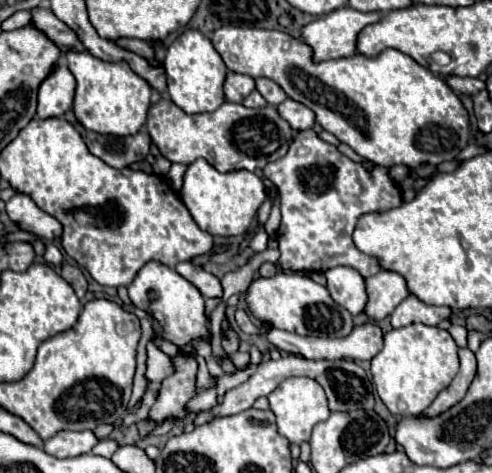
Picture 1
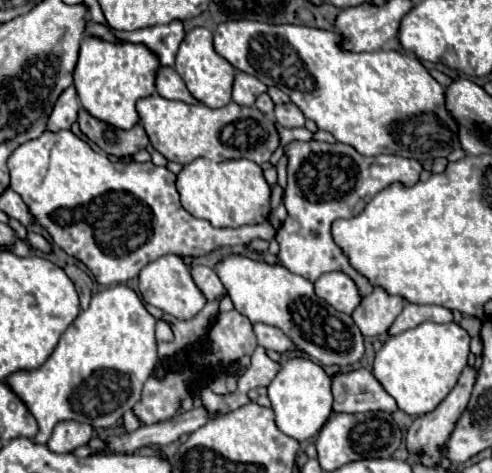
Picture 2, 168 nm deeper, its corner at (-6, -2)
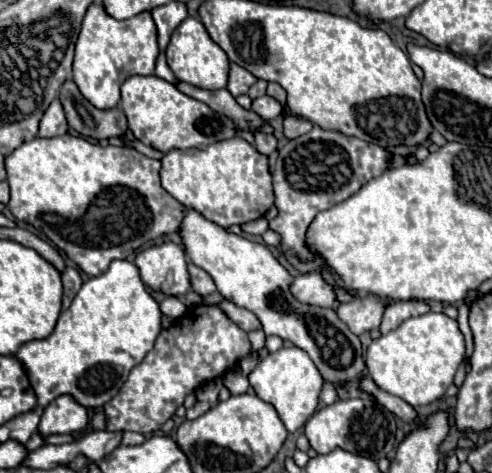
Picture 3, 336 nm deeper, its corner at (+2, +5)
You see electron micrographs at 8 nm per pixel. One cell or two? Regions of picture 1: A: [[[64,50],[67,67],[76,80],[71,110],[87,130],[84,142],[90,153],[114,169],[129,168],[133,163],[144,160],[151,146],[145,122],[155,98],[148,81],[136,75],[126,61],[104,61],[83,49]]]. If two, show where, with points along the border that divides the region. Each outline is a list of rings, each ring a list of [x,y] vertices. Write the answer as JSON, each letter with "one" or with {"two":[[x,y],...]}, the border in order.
{"A":{"two":[[144,126],[126,136],[87,130]]}}

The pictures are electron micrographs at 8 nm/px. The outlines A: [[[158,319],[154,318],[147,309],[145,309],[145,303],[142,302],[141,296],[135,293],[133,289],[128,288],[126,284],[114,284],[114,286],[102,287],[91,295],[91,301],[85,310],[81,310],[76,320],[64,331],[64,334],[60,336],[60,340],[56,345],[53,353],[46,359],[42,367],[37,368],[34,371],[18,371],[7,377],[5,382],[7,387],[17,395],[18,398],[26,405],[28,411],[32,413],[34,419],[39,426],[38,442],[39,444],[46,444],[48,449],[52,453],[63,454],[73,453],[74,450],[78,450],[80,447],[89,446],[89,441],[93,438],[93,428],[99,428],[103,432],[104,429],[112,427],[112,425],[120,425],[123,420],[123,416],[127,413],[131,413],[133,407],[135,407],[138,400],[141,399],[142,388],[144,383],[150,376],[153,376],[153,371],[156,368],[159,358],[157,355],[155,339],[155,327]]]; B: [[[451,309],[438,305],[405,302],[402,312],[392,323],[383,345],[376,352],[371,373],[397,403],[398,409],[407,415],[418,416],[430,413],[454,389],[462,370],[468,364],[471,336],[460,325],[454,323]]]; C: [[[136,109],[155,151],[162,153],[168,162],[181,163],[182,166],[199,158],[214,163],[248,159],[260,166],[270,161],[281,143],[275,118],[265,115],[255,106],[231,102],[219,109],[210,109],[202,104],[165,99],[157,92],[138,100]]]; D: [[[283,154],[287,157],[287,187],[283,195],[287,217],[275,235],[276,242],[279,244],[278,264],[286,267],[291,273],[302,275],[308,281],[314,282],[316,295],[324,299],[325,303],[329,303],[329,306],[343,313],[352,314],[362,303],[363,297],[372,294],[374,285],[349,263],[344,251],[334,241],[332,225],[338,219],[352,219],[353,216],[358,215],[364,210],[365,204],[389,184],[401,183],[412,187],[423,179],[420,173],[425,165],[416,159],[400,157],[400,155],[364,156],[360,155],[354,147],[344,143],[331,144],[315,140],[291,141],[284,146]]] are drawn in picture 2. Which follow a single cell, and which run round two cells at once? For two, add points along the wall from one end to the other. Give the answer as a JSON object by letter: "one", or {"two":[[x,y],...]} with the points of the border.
{"A":{"two":[[93,427],[86,422],[61,420],[54,427],[45,443]]},"B":{"two":[[452,322],[440,323],[426,320],[397,334],[388,335]]},"C":"one","D":{"two":[[314,282],[324,272],[341,270],[355,283],[362,298]]}}

